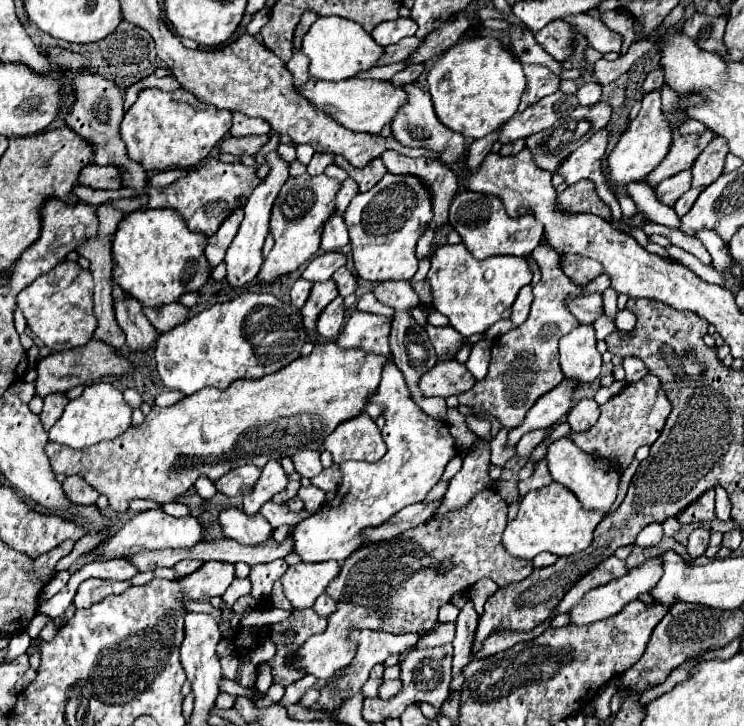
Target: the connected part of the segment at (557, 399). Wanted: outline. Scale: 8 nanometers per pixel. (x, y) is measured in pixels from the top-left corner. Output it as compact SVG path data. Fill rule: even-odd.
M564 379L558 387L542 395L542 399L538 399L538 403L534 403L534 407L528 411L526 419L514 431L508 433L508 445L514 447L524 433L536 429L548 429L560 417L564 417L572 407L572 397L580 385L582 383L576 379Z

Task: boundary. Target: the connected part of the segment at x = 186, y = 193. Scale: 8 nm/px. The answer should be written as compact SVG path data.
M208 159L206 165L188 171L186 177L174 181L168 187L150 187L148 193L148 207L166 207L178 211L190 231L200 231L206 235L212 235L212 231L220 227L220 223L230 215L230 211L236 205L236 199L246 199L250 191L260 183L256 177L256 169L244 167L240 163L222 163L218 159Z

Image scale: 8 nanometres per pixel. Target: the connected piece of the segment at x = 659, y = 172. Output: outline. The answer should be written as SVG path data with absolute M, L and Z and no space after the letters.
M712 131L694 133L694 135L674 135L670 151L660 161L660 165L650 175L646 175L646 179L642 179L642 183L648 187L656 187L660 181L668 179L670 175L690 169L696 157L704 151L704 147L710 143L712 137L714 137Z

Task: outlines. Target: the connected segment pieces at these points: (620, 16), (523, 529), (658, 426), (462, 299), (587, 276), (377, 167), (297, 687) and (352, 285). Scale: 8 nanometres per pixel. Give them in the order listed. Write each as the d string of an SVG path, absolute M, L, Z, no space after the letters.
M614 9L614 11L606 11L602 13L602 23L606 23L606 27L618 31L622 35L622 51L620 53L626 53L628 47L632 45L634 41L634 19L632 19L632 13L626 11L626 9Z
M550 483L542 489L526 493L520 499L518 515L506 525L502 545L510 555L528 561L532 561L542 551L550 551L560 557L580 553L590 545L592 531L602 521L602 517L604 517L602 513L584 511L582 503L578 503L578 497L572 491L566 491L566 487Z
M646 375L638 383L626 385L618 395L614 395L608 403L600 405L600 419L588 431L570 431L566 437L574 441L580 449L590 455L598 455L618 463L626 469L634 461L634 453L642 445L652 445L664 427L664 421L670 413L670 401L666 399L660 381L656 375Z
M440 245L432 255L432 267L426 277L432 289L432 305L450 319L450 325L464 337L484 333L490 325L510 317L510 307L518 291L532 281L532 271L524 257L490 257L474 261L468 249L458 245Z
M562 255L562 269L576 283L588 283L602 273L602 267L598 267L598 263L580 255Z
M334 155L334 163L336 163L338 167L342 167L342 169L358 183L360 191L372 189L372 187L384 177L384 173L386 173L386 167L382 165L380 159L372 159L372 161L370 161L366 167L362 167L362 169L352 167L352 165L350 165L344 157L340 157L340 155Z
M306 674L300 680L290 684L288 687L286 687L285 694L281 699L281 704L286 707L290 704L299 703L306 690L309 687L312 687L316 681L316 677Z
M340 267L340 269L332 275L332 279L336 281L336 287L338 287L338 291L340 291L342 297L354 295L356 289L358 289L358 281L356 281L356 277L354 277L352 271L348 271L346 267Z

